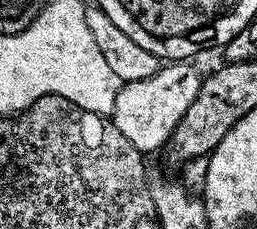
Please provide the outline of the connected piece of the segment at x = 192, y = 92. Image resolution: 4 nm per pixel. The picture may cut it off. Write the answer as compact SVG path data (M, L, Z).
M173 61L168 65L158 66L157 72L151 77L143 81L131 81L119 89L111 122L117 126L119 133L123 133L123 137L127 137L127 141L131 141L131 145L135 145L135 149L139 149L142 153L149 153L149 151L159 150L164 143L166 146L172 140L175 125L183 121L183 113L187 113L191 101L195 101L201 88L202 72L197 72L193 65L189 61Z

